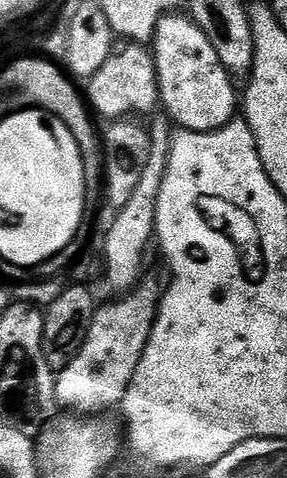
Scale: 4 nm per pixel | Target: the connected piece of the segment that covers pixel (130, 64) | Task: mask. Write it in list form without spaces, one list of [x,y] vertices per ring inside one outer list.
[[[122,45],[115,50],[110,59],[104,63],[104,69],[100,73],[92,76],[88,81],[90,87],[90,97],[88,103],[95,112],[99,111],[102,115],[107,115],[107,120],[118,121],[123,117],[134,117],[137,111],[150,111],[160,103],[158,93],[158,70],[154,64],[154,57],[151,48],[146,45]]]

